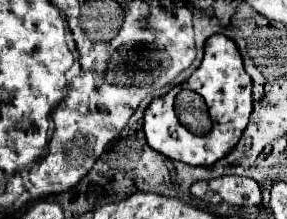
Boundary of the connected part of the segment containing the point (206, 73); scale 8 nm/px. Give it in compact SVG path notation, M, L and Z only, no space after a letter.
M223 34L211 36L205 42L205 58L201 62L201 66L185 82L185 86L189 86L189 90L193 90L197 94L203 94L207 108L211 108L211 120L213 120L211 132L205 136L195 136L179 124L179 120L175 118L175 112L173 112L173 98L177 94L177 88L173 88L167 96L155 98L149 104L149 108L145 110L143 130L147 136L147 144L171 160L179 160L179 162L193 164L193 166L215 164L217 160L221 160L235 148L235 144L239 142L239 138L249 122L249 114L253 110L251 78L243 68L243 60L241 60L241 54L239 54L235 42L231 42Z

